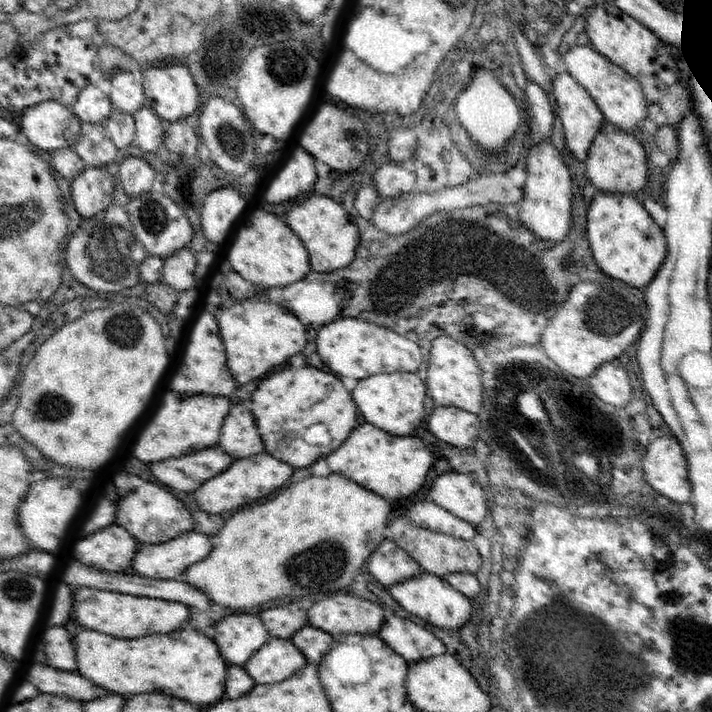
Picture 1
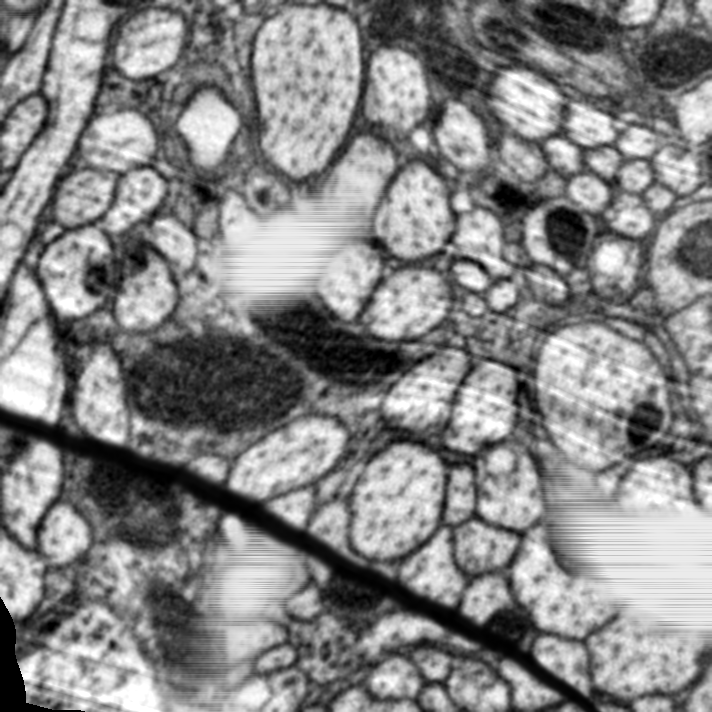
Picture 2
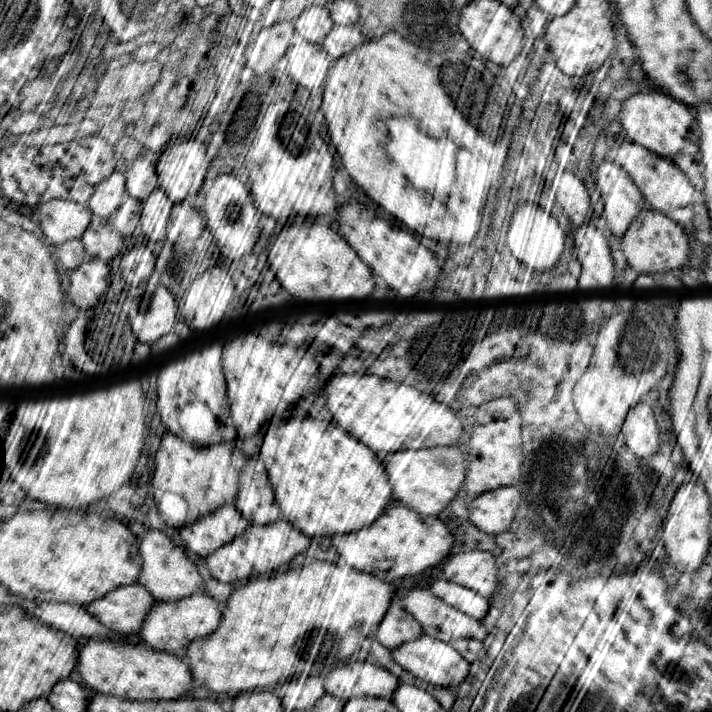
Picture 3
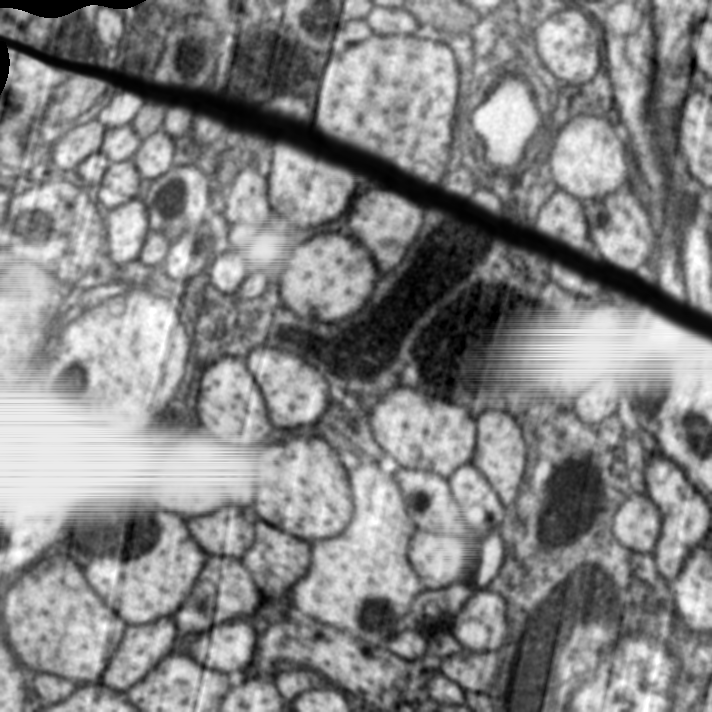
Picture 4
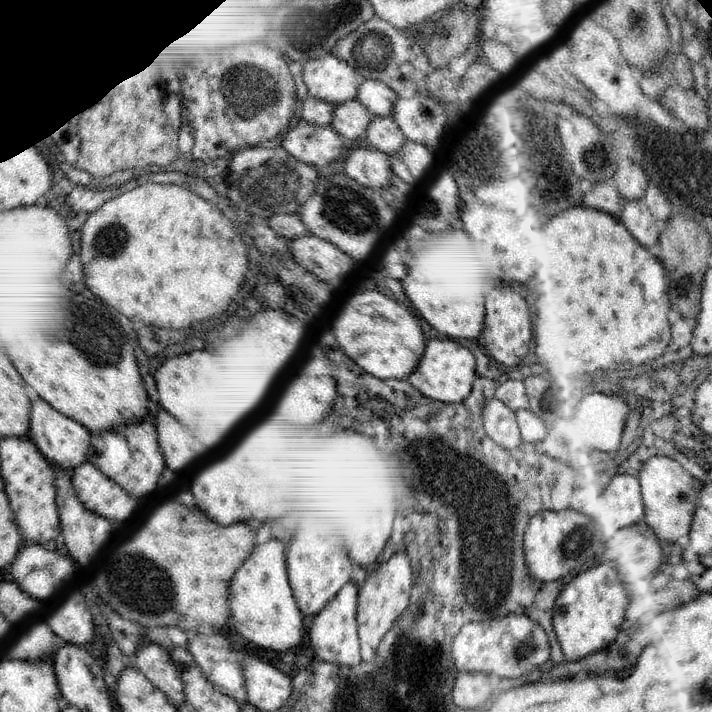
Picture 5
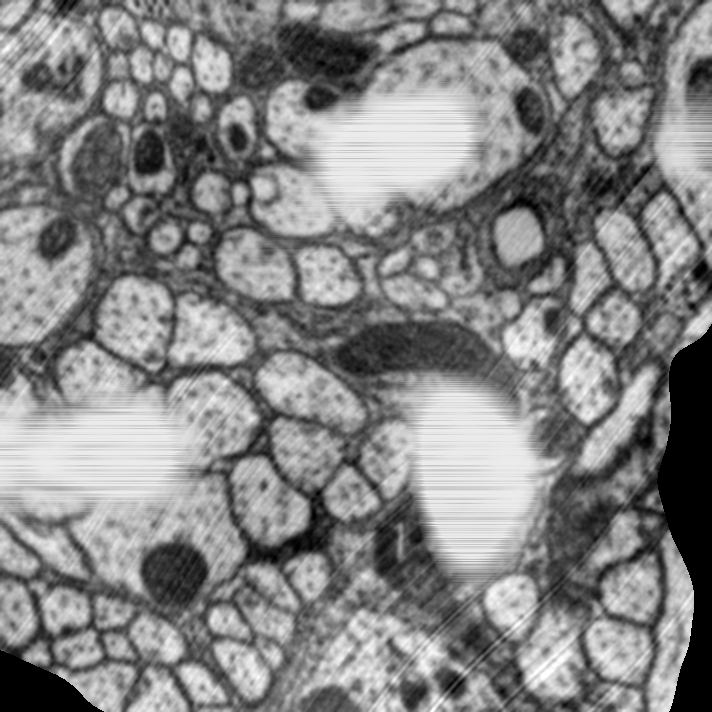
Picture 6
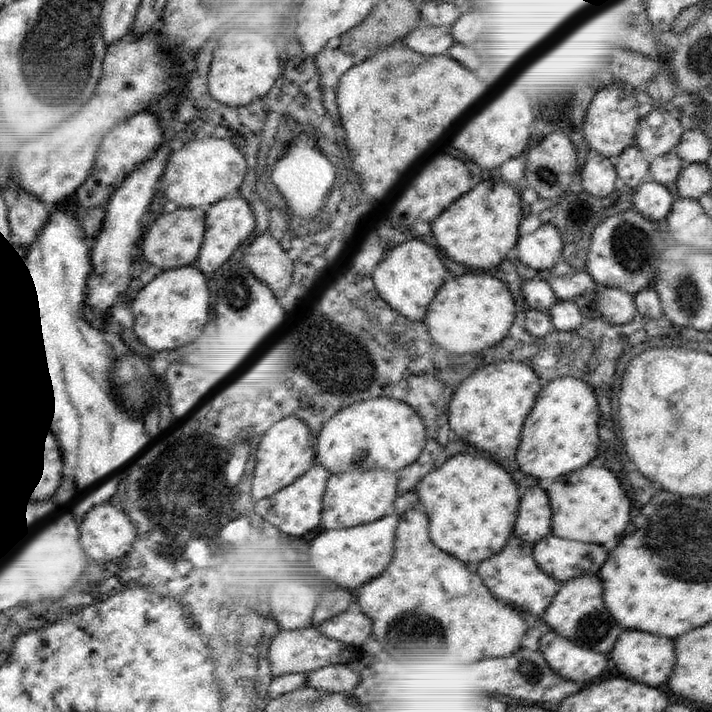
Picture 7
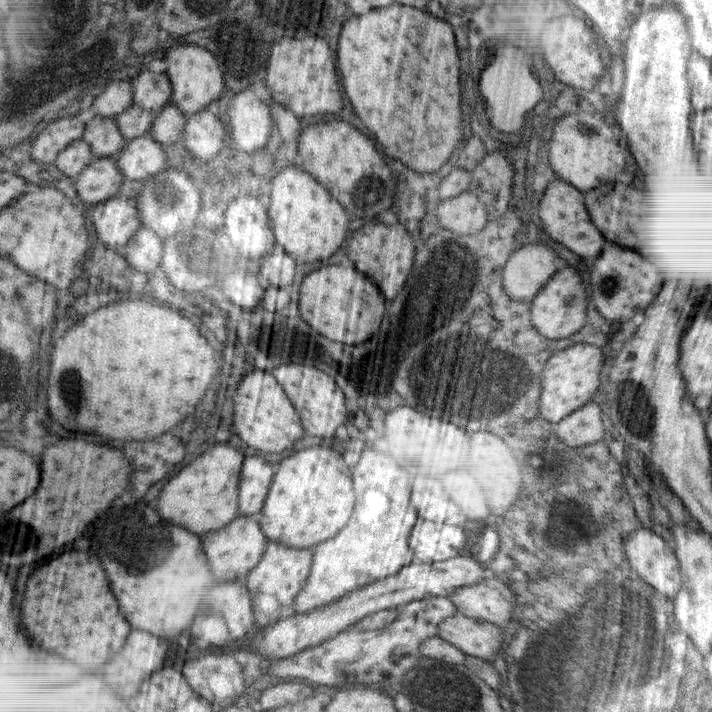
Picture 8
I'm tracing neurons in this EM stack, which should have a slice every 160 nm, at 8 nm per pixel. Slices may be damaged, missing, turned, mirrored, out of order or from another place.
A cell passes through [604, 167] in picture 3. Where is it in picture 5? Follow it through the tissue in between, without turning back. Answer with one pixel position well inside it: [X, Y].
[621, 505]

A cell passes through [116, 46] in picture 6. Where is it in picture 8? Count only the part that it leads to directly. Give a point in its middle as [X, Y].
[50, 145]

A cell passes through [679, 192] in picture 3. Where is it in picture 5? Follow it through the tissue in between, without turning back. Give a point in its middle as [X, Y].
[666, 488]

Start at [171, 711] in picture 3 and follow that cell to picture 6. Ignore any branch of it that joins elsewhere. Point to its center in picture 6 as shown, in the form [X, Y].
[4, 607]

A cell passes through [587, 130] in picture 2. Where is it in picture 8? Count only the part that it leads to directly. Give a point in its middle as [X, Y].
[153, 92]

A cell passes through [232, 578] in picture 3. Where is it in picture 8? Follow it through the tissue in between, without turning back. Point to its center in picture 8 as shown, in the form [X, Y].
[278, 578]

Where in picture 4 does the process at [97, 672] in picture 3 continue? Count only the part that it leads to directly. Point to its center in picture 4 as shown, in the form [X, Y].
[190, 701]

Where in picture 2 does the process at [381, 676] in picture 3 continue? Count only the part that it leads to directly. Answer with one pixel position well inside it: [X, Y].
[392, 679]

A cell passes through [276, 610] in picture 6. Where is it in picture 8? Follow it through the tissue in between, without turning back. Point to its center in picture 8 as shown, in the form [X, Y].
[475, 638]

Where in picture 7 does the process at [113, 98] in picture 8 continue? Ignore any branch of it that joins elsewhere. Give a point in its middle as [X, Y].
[693, 147]

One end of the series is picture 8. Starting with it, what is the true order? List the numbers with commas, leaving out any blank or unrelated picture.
8, 4, 2, 7, 5, 6, 1, 3

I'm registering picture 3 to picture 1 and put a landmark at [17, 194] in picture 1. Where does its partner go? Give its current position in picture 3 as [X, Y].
[24, 277]

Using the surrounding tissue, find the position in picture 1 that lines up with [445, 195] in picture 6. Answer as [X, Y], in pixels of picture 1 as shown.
[397, 83]

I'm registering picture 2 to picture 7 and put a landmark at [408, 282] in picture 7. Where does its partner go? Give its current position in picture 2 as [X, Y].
[353, 293]

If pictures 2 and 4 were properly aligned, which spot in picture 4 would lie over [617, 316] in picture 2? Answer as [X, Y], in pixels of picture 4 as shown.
[107, 291]

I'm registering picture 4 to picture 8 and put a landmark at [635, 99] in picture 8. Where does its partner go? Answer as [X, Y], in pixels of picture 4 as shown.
[644, 91]

